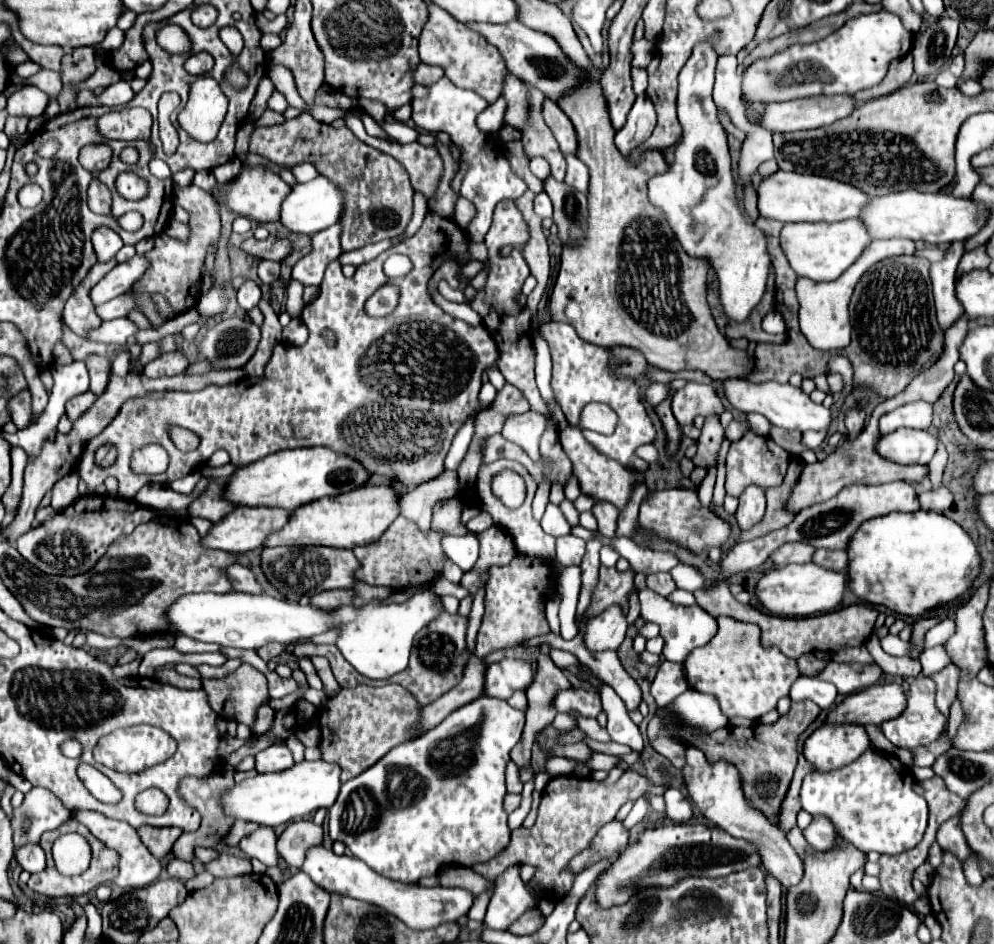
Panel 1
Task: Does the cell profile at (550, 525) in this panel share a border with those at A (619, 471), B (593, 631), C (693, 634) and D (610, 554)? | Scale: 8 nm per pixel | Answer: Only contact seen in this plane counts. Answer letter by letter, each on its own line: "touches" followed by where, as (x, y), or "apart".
A: apart
B: apart
C: apart
D: apart

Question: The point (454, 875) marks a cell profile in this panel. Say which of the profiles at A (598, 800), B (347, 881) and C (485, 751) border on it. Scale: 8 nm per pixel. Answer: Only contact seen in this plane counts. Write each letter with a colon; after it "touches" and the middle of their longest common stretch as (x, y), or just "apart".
A: touches (481, 874)
B: touches (459, 888)
C: touches (455, 864)

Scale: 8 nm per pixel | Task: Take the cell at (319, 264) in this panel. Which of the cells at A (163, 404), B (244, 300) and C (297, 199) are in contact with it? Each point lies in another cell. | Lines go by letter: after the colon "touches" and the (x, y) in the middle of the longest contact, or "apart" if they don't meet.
A: touches (325, 270)
B: apart
C: touches (323, 228)

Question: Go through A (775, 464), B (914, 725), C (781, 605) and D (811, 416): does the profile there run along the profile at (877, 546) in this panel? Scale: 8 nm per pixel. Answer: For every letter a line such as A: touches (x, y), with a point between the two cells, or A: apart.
A: apart
B: apart
C: touches (846, 580)
D: apart

